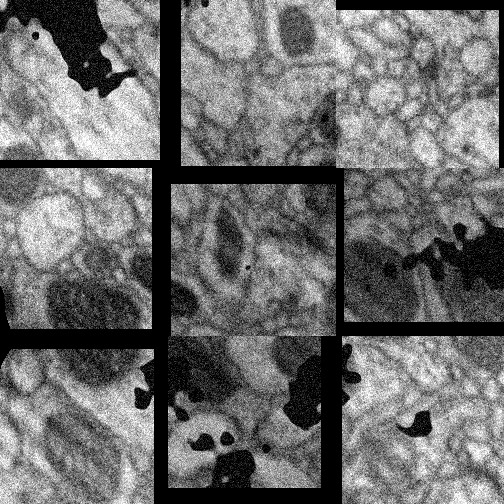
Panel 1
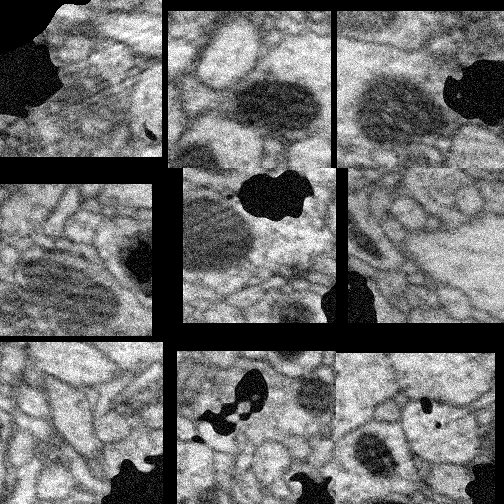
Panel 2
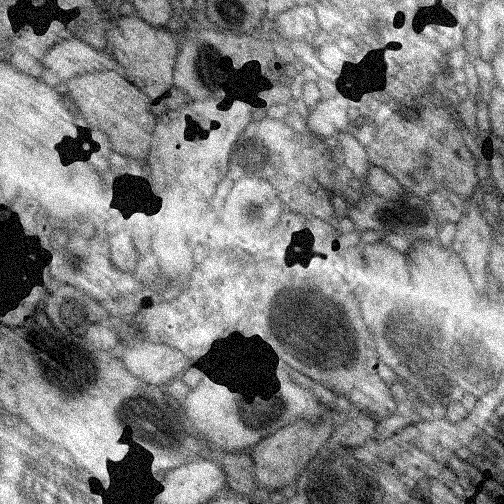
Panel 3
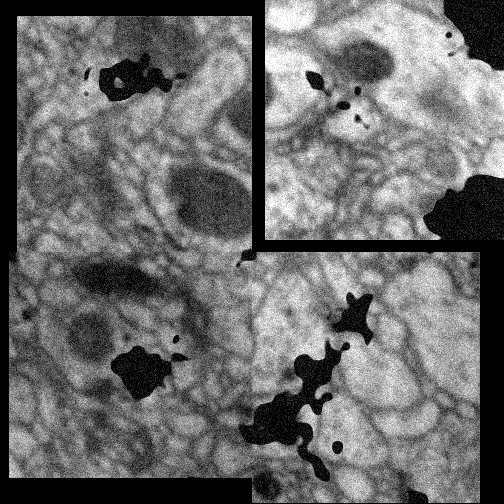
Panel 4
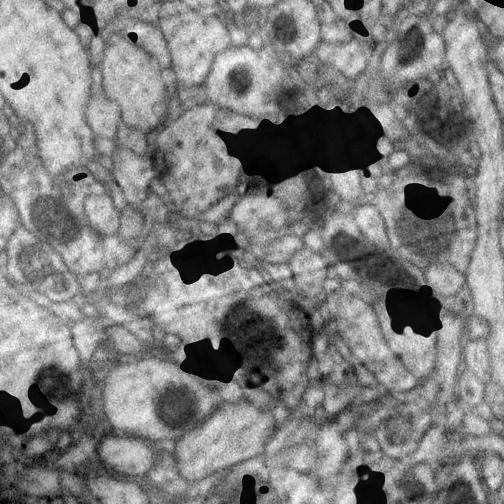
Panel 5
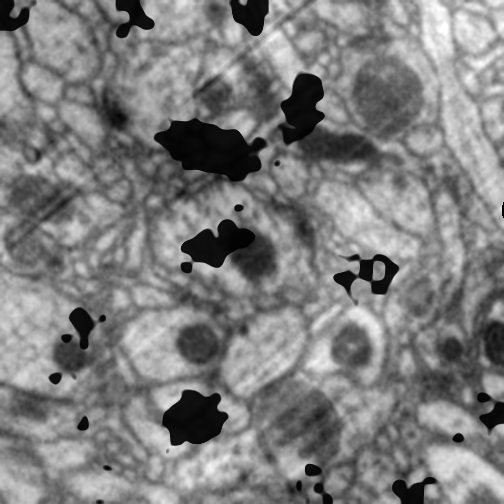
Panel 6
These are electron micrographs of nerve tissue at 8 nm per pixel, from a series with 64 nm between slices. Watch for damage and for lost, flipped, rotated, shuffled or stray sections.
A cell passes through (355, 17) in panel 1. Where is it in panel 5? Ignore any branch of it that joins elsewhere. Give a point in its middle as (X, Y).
(350, 59)

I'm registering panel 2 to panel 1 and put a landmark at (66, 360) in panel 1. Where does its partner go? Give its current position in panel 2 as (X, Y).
(407, 77)

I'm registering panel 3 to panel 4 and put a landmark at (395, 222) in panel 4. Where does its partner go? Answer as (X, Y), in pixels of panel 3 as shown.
(126, 255)

